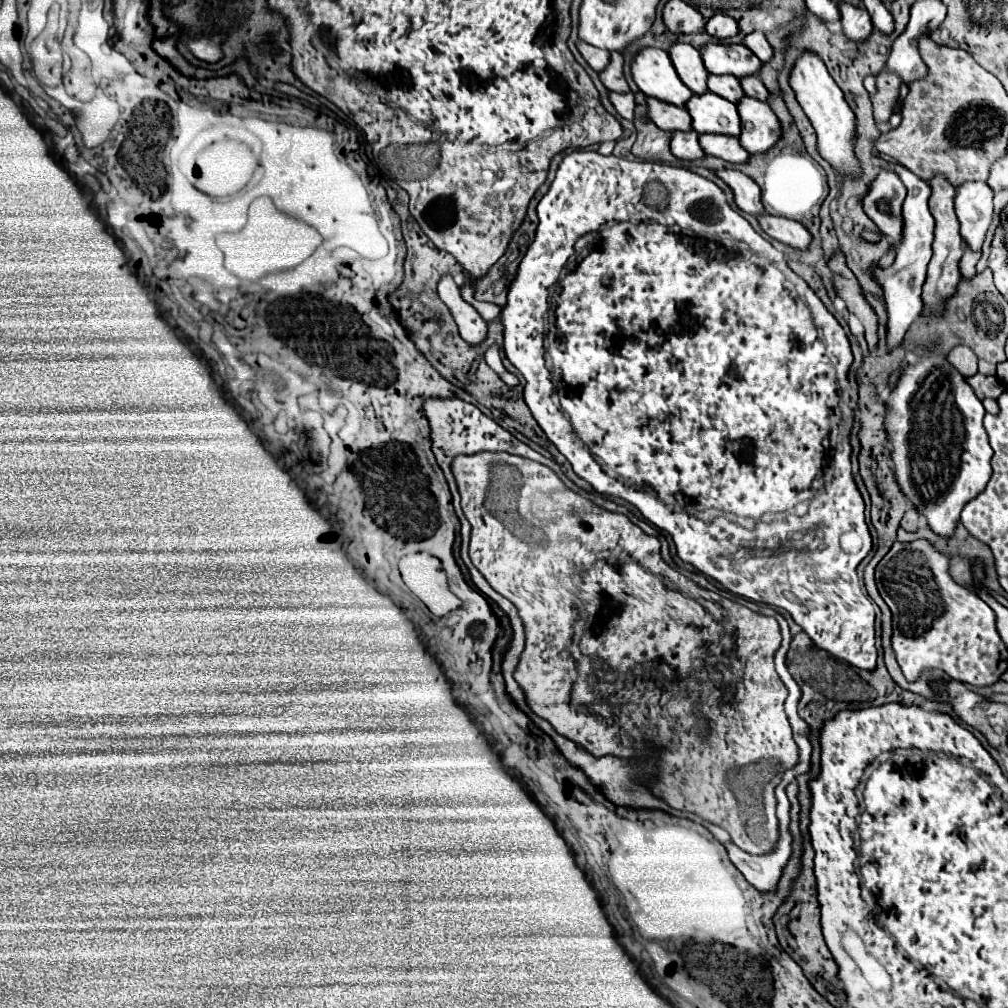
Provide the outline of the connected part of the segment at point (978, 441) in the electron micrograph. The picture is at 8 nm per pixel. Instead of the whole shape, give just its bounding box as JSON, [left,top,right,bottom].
[885,357,993,535]

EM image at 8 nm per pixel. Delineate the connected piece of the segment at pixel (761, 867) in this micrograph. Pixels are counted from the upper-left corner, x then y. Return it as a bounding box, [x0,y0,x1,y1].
[701,823,791,891]

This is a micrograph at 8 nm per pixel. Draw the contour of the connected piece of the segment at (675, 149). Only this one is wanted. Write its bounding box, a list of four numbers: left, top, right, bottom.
[671,131,705,161]

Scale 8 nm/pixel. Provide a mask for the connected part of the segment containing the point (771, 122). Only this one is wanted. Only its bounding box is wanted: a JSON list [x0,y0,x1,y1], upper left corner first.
[737,97,781,155]

